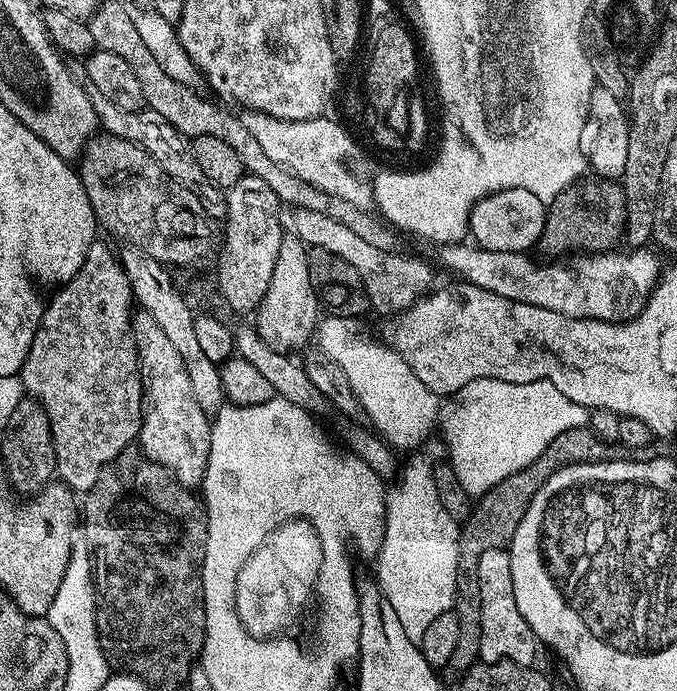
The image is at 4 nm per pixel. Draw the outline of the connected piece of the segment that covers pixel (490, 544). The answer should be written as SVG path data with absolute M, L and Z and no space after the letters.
M590 426L575 428L569 432L558 434L558 438L554 438L554 442L550 442L550 446L546 446L546 450L542 450L542 454L536 459L536 463L526 466L522 470L518 470L518 474L510 474L510 478L502 478L502 482L498 482L489 492L485 492L473 503L471 514L466 517L460 524L460 541L458 542L458 570L460 575L456 577L456 602L454 611L460 618L460 637L457 642L456 666L463 667L470 662L470 654L472 648L480 648L480 644L474 644L474 640L480 640L479 630L479 590L474 572L477 569L477 557L486 550L494 550L495 548L508 548L514 538L514 530L518 530L518 522L522 522L522 514L526 514L526 510L530 506L530 502L534 498L534 494L538 494L538 490L542 486L542 482L546 482L546 478L550 478L550 474L554 474L560 468L565 468L568 464L581 463L590 464L593 460L609 459L609 445L600 439L600 435Z

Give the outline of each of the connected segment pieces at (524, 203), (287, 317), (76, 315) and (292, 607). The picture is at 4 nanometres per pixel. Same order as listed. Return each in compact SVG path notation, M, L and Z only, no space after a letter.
M506 188L501 192L491 192L472 208L466 221L467 231L472 231L471 239L486 250L503 252L528 252L540 242L544 229L545 201L538 199L525 188Z
M294 234L285 235L282 250L274 266L270 286L262 302L254 313L254 327L275 352L296 354L296 351L307 342L316 328L316 319L322 313L322 305L316 296L313 283L310 282L310 270L307 247Z
M92 243L78 274L47 301L24 367L18 373L23 391L27 395L29 392L32 395L29 397L43 408L48 421L55 475L59 483L76 494L87 494L90 486L98 482L102 466L122 454L124 448L137 443L140 418L144 414L144 387L140 384L140 363L132 337L134 299L131 284L118 263L117 253L100 243Z
M295 519L270 533L247 558L241 575L236 579L234 590L235 608L242 626L251 636L272 638L278 632L278 617L292 618L300 610L300 602L306 598L309 587L316 582L316 575L321 565L321 547L316 539L310 538L310 529L302 519Z

